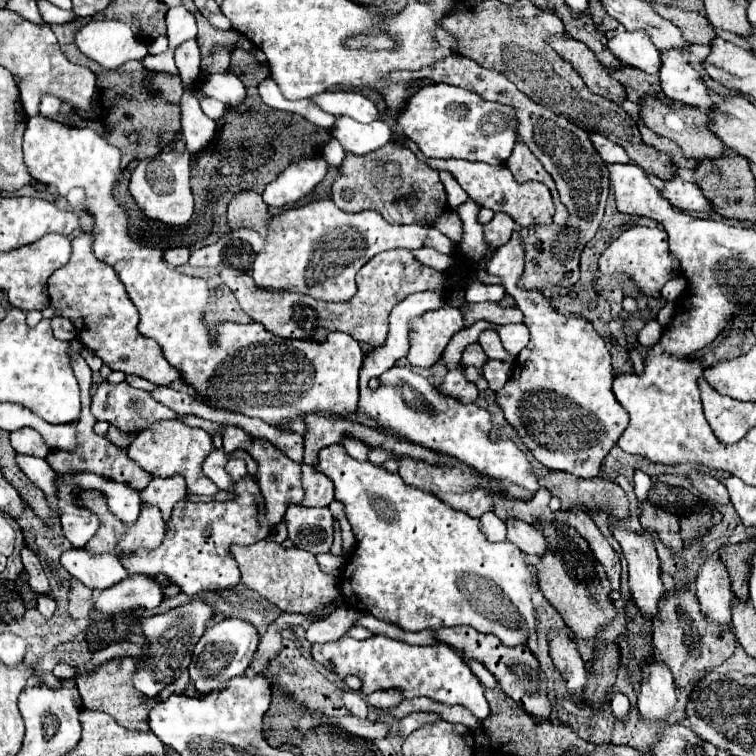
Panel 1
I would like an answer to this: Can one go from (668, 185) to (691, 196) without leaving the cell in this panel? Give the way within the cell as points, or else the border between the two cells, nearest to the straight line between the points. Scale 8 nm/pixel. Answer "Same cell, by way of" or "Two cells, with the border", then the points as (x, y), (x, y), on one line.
Same cell, by way of (681, 191)

